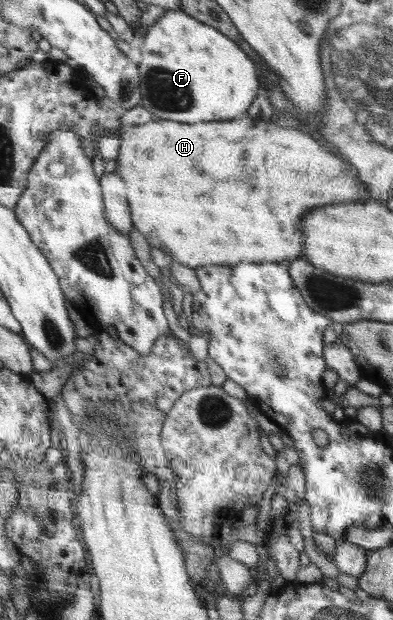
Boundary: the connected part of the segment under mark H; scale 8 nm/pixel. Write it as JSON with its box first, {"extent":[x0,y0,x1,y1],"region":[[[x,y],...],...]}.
{"extent":[116,118,370,269],"region":[[[234,118],[234,122],[196,122],[196,124],[158,120],[126,130],[121,143],[116,172],[128,184],[130,202],[134,204],[132,210],[134,210],[134,220],[136,220],[135,228],[138,228],[144,236],[148,236],[151,247],[154,246],[167,252],[176,263],[194,269],[198,266],[235,265],[240,262],[290,262],[302,257],[300,256],[302,252],[300,220],[310,208],[324,206],[324,204],[336,204],[336,202],[365,202],[370,199],[368,190],[364,190],[365,184],[360,182],[357,175],[354,174],[356,170],[352,170],[354,166],[344,162],[342,158],[336,158],[334,153],[324,148],[320,142],[300,130],[280,128],[270,122],[256,124],[252,118]]]}

